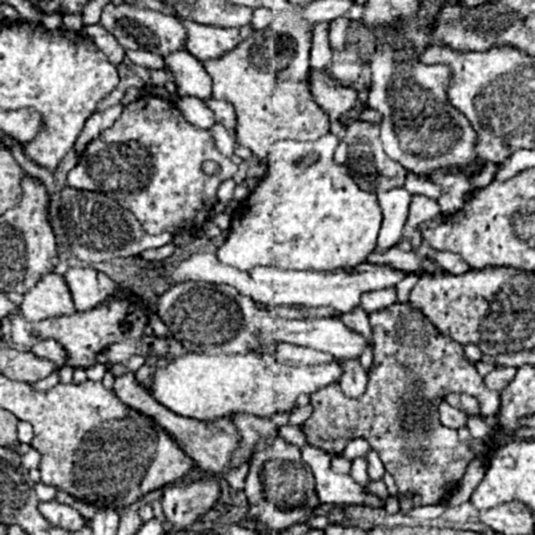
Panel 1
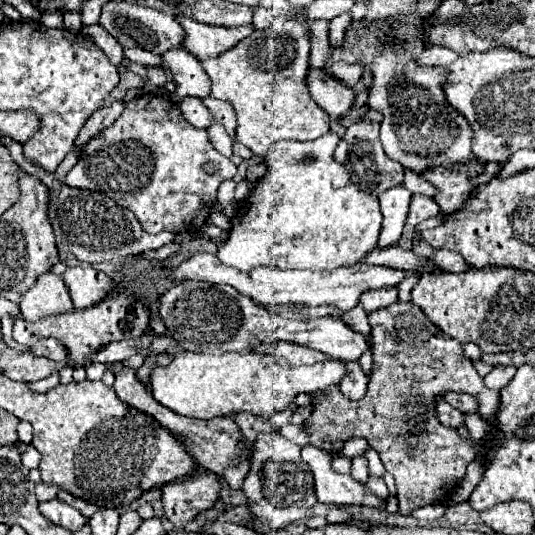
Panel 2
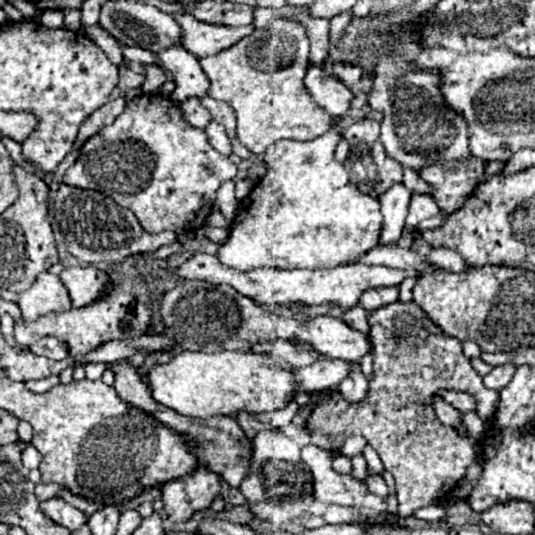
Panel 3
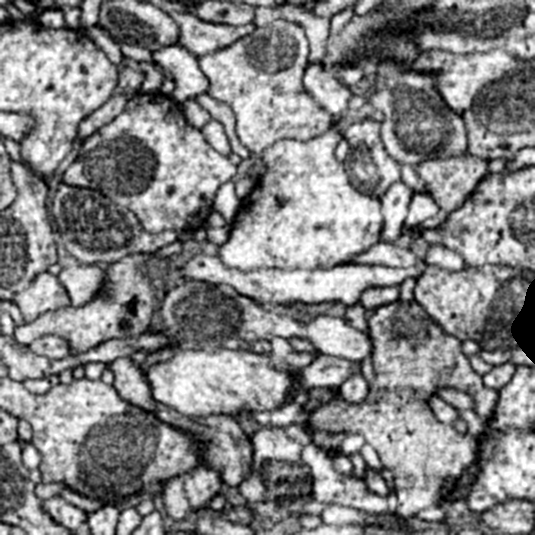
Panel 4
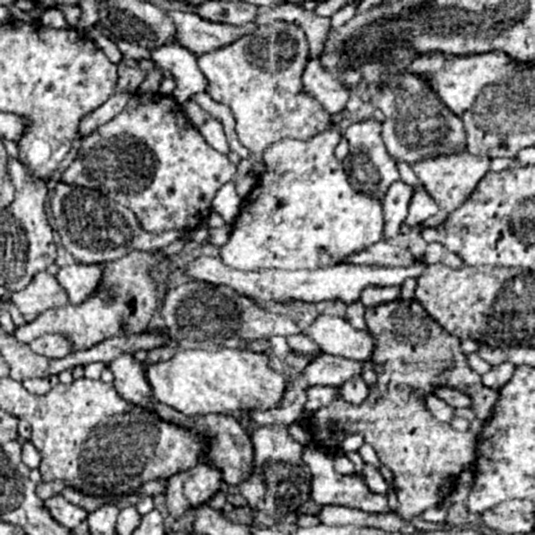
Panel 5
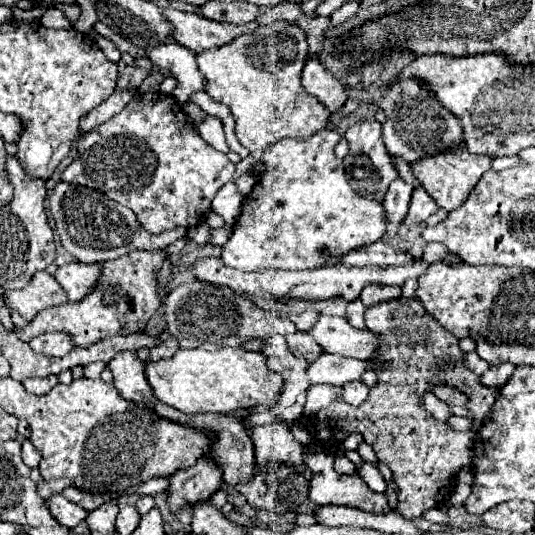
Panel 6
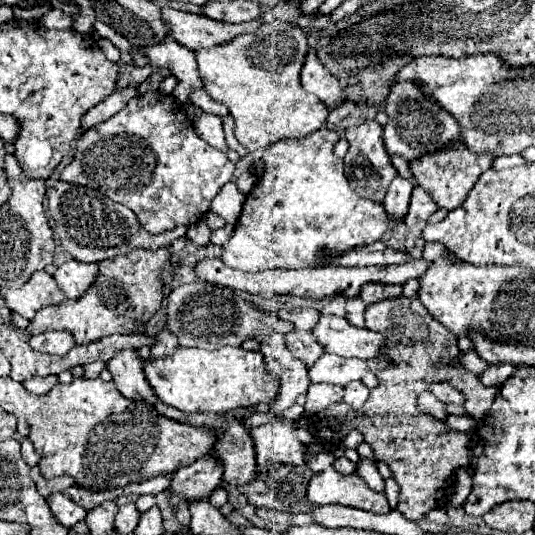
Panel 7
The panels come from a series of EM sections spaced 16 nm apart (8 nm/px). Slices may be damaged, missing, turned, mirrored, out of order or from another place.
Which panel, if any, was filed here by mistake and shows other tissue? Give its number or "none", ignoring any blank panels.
none

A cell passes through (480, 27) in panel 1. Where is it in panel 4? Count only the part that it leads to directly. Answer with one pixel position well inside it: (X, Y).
(515, 17)

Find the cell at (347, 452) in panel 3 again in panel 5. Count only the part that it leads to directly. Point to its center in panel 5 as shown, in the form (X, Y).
(352, 443)

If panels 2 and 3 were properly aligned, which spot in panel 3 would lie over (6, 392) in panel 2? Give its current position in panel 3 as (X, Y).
(6, 392)

